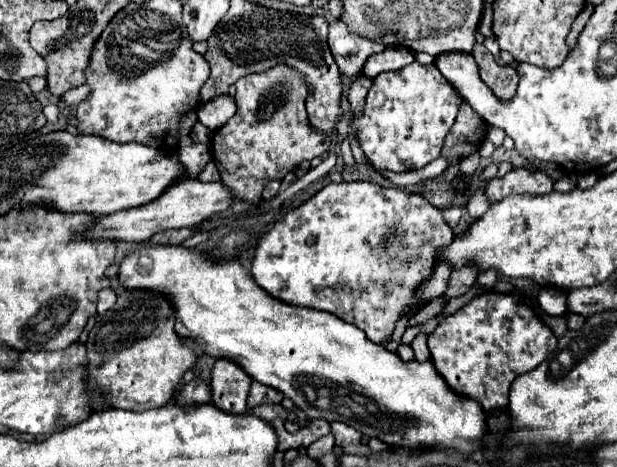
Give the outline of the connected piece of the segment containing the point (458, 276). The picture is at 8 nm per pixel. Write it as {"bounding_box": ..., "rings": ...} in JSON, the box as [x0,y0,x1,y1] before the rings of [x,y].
{"bounding_box":[444,268,476,300],"rings":[[[460,268],[460,272],[450,274],[450,282],[448,282],[448,288],[446,288],[444,296],[448,300],[456,298],[456,296],[462,296],[464,292],[470,290],[470,286],[474,282],[476,282],[476,272],[472,272],[472,268]]]}

